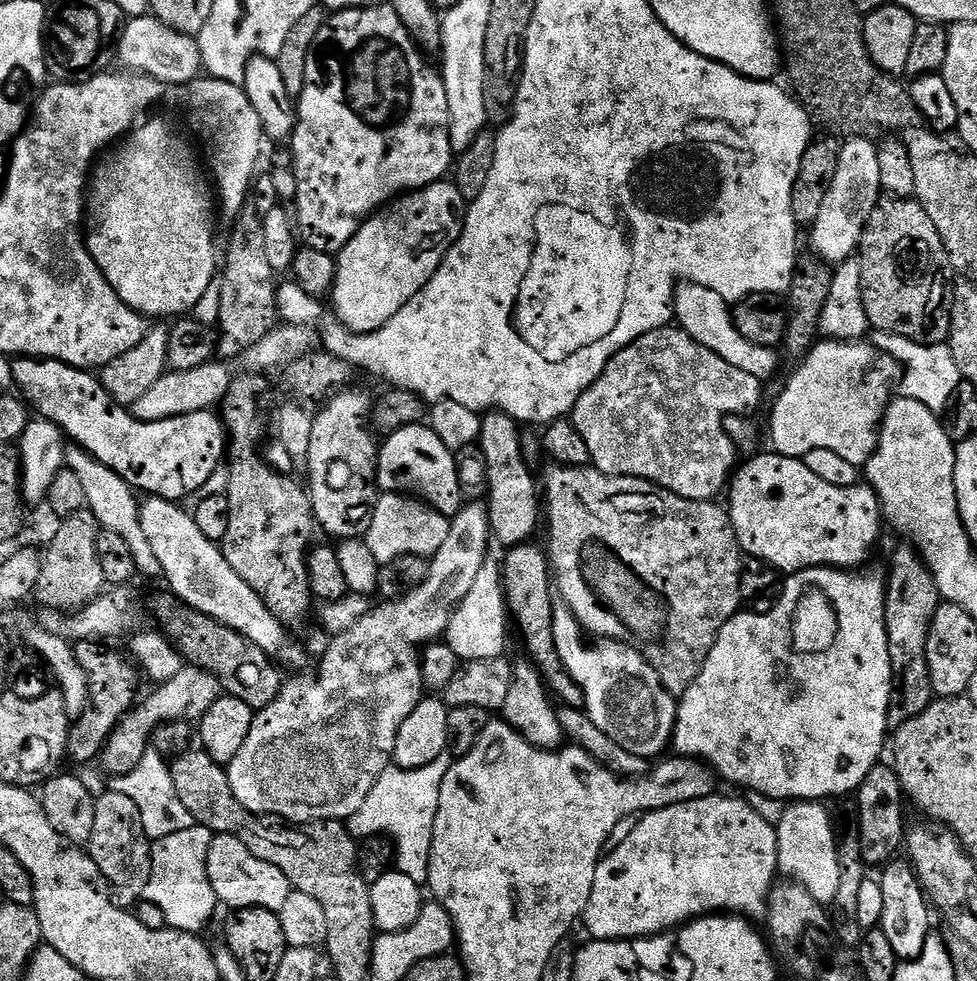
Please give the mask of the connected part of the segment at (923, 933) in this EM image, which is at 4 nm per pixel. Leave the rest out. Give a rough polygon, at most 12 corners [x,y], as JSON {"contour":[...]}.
{"contour":[[907,859],[884,864],[882,918],[894,954],[922,954],[930,900]]}

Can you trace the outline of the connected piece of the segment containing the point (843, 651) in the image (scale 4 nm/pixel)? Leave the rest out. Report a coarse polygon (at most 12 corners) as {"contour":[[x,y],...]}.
{"contour":[[805,568],[736,613],[675,755],[783,802],[889,739],[883,575]]}

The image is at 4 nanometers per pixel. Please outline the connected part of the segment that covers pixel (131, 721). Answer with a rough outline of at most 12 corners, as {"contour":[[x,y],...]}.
{"contour":[[205,668],[153,687],[112,732],[99,763],[124,776],[171,720],[199,721],[222,694]]}

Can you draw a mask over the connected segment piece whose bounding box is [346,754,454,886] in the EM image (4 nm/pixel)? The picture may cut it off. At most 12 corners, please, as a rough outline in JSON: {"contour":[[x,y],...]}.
{"contour":[[454,763],[389,766],[348,817],[387,836],[395,871],[428,883],[442,778]]}

